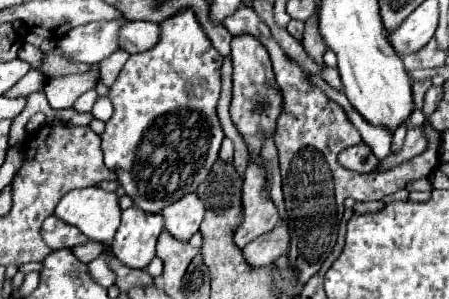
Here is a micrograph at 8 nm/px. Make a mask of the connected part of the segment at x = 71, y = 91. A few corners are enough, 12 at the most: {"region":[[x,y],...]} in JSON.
{"region":[[100,64],[84,74],[48,80],[44,92],[52,108],[70,108],[96,86]]}

